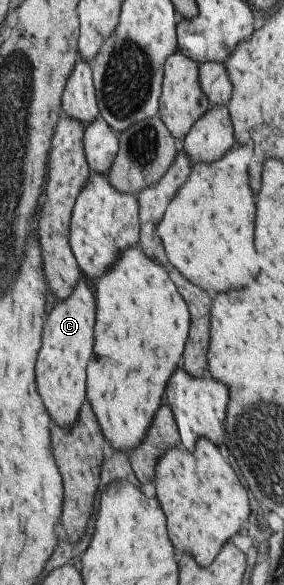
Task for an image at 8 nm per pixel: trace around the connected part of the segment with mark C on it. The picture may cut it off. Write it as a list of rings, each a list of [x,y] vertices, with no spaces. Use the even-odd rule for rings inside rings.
[[[78,282],[68,300],[56,304],[44,321],[40,352],[36,358],[36,390],[50,414],[52,422],[68,428],[76,422],[80,404],[84,402],[84,368],[92,354],[92,326],[94,326],[94,300],[92,292]]]

